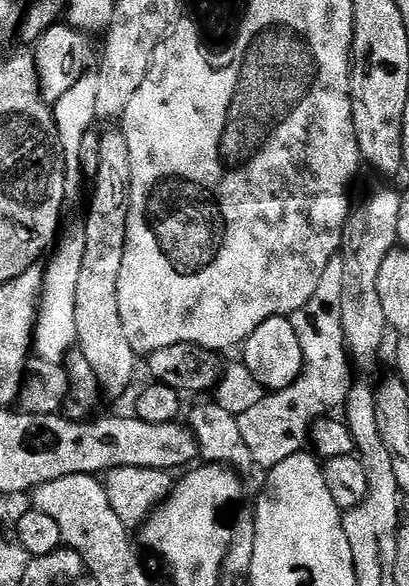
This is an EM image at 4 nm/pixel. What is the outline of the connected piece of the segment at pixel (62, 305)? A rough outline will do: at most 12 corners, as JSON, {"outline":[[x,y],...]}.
{"outline":[[79,223],[44,268],[35,355],[63,365],[77,347],[74,302],[86,254]]}

